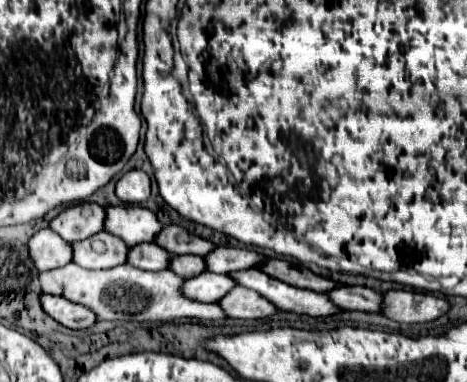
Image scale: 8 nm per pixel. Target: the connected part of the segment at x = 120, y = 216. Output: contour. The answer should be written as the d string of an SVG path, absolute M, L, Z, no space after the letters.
M121 205L121 207L107 207L105 231L115 233L127 245L151 243L155 241L157 233L163 229L157 215L141 205Z

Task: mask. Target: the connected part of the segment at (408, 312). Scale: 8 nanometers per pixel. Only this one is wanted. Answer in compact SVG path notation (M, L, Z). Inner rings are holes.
M391 289L385 293L385 299L387 309L383 309L383 315L399 323L427 323L449 311L449 301L435 295Z

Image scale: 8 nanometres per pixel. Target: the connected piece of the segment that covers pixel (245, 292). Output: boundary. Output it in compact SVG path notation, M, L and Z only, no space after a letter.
M235 287L219 301L219 305L223 307L225 313L229 313L229 317L237 319L265 319L279 311L269 299L245 287Z

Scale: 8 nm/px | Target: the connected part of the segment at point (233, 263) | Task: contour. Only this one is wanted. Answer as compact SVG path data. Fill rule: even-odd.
M219 247L213 253L209 253L205 259L207 259L207 271L211 273L257 269L257 265L263 265L267 261L265 255L253 249L229 249L229 247Z

